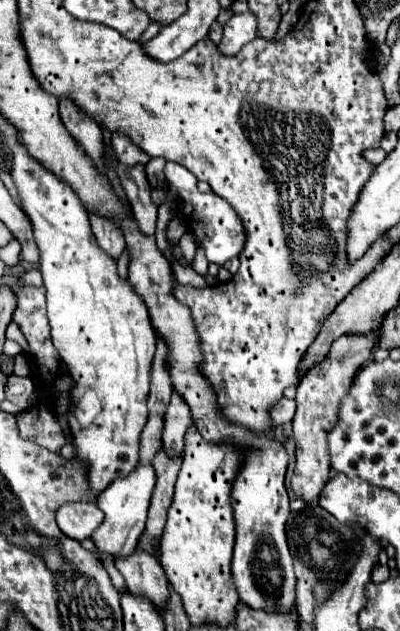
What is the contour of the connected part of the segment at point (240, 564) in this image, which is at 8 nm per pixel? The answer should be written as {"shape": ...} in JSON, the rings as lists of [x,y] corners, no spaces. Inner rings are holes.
{"shape":[[[258,438],[254,442],[254,454],[250,454],[246,470],[238,474],[232,494],[236,518],[232,578],[236,592],[246,606],[274,614],[288,614],[296,606],[296,574],[286,540],[286,520],[290,514],[290,500],[284,488],[286,466],[288,454],[284,446],[274,438]]]}

